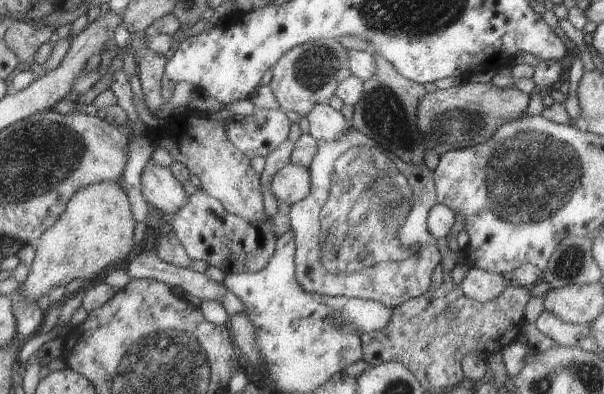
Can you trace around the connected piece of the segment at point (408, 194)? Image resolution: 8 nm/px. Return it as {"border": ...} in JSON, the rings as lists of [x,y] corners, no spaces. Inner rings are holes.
{"border":[[[352,125],[346,132],[342,132],[336,140],[318,140],[317,141],[317,151],[316,156],[314,156],[310,166],[308,166],[308,170],[310,170],[310,194],[304,198],[304,200],[300,200],[300,202],[296,202],[291,205],[291,209],[289,212],[290,222],[291,222],[291,229],[294,233],[294,240],[296,243],[296,250],[295,250],[295,263],[296,263],[296,280],[298,284],[300,284],[300,288],[304,290],[304,292],[309,292],[310,294],[317,294],[317,295],[328,295],[330,297],[334,296],[342,296],[342,297],[358,297],[359,299],[372,299],[373,301],[381,302],[382,304],[388,306],[388,308],[396,308],[400,306],[402,303],[408,302],[411,298],[419,297],[421,294],[428,292],[430,287],[432,287],[432,272],[434,272],[434,268],[436,265],[441,262],[441,254],[439,251],[438,246],[436,245],[437,238],[432,236],[430,230],[428,230],[427,225],[427,218],[430,212],[430,209],[438,203],[437,199],[437,192],[434,182],[434,175],[433,172],[423,164],[414,164],[408,163],[404,160],[399,159],[396,156],[391,156],[388,152],[378,146],[375,140],[372,140],[370,136],[366,136],[366,134],[362,134],[360,130],[356,130]]]}

